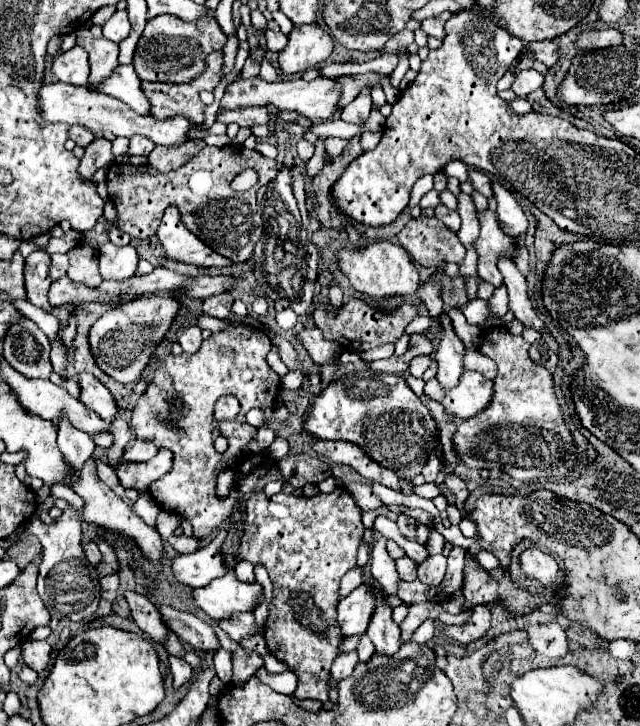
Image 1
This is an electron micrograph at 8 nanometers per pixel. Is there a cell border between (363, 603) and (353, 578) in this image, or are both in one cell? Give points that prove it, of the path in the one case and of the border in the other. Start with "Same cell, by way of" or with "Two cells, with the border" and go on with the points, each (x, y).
Two cells, with the border (340, 599), (345, 599), (353, 590), (355, 590), (355, 588), (357, 588), (357, 586), (361, 586), (361, 584), (366, 583)

